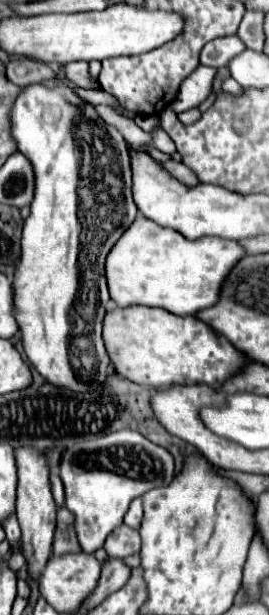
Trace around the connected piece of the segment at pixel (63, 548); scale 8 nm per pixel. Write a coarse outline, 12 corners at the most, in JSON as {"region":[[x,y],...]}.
{"region":[[59,509],[53,555],[79,553],[67,509]]}

